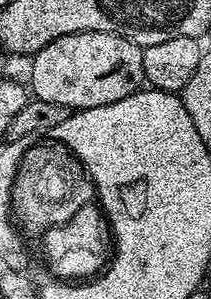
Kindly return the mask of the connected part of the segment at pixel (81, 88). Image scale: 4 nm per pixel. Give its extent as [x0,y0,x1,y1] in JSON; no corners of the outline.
[31,32,145,111]

